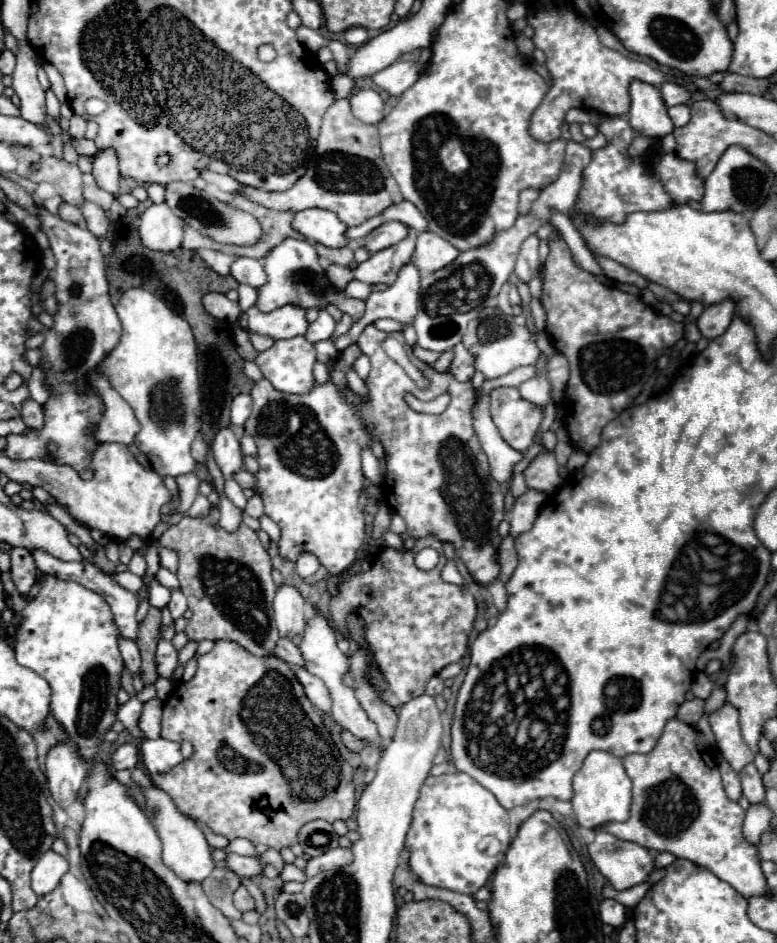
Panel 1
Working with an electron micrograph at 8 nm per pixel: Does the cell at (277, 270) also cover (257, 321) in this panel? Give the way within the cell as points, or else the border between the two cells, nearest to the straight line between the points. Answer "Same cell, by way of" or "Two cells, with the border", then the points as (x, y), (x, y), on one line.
Two cells, with the border (255, 305), (258, 310), (265, 313), (273, 312), (288, 304), (299, 306), (306, 311)

